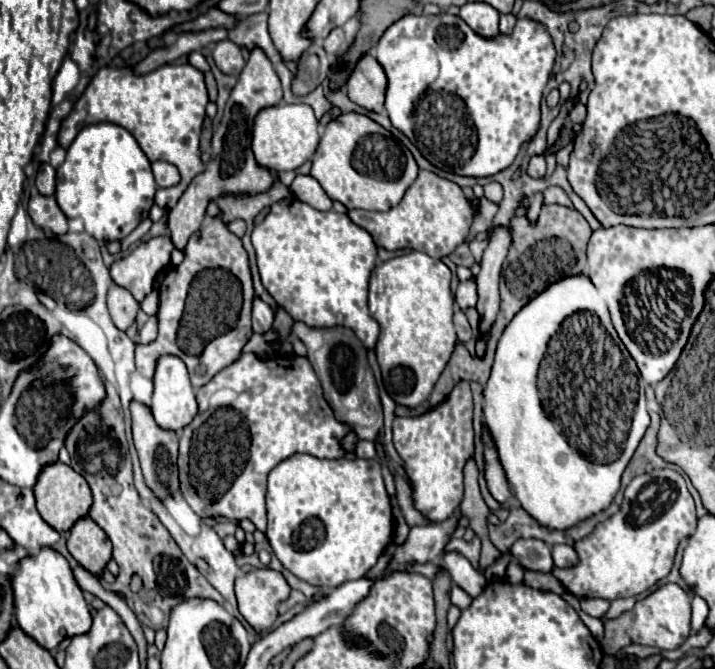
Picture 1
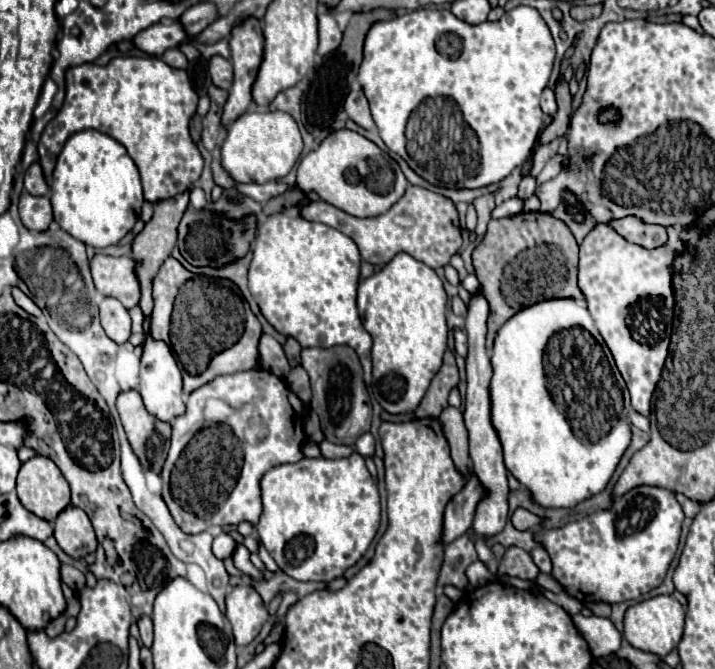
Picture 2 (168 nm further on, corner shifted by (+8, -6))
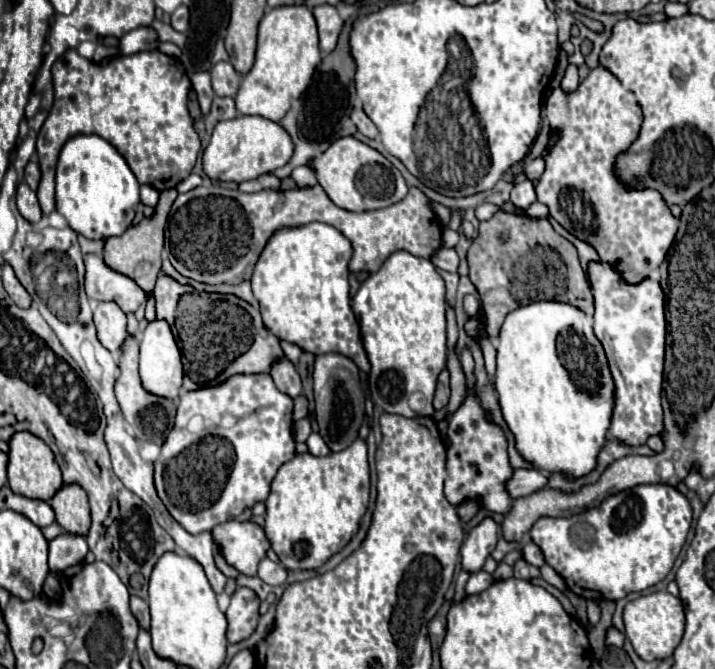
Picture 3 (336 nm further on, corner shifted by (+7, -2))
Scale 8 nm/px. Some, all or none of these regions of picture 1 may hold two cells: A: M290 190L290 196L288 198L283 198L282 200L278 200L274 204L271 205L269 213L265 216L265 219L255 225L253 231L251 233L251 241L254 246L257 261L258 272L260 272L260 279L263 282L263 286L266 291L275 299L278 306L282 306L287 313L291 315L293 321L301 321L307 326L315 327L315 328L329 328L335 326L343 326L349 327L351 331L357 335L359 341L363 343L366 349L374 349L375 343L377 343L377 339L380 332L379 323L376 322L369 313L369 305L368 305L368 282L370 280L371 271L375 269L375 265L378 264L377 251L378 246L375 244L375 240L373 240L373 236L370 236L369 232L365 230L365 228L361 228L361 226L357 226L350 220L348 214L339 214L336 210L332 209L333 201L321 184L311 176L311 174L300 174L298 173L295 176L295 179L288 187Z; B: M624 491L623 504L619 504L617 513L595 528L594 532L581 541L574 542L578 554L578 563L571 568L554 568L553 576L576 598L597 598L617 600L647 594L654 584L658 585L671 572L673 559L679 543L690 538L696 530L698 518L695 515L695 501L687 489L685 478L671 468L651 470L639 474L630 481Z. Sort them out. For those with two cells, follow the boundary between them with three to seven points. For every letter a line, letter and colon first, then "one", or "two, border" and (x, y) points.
A: two, border (290, 195), (305, 201), (316, 209), (331, 209)
B: one

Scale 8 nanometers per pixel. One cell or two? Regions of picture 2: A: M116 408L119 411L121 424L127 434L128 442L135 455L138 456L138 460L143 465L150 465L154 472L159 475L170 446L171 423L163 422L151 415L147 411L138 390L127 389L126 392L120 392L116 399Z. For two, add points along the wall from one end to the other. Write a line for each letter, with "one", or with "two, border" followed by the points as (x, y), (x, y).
A: one

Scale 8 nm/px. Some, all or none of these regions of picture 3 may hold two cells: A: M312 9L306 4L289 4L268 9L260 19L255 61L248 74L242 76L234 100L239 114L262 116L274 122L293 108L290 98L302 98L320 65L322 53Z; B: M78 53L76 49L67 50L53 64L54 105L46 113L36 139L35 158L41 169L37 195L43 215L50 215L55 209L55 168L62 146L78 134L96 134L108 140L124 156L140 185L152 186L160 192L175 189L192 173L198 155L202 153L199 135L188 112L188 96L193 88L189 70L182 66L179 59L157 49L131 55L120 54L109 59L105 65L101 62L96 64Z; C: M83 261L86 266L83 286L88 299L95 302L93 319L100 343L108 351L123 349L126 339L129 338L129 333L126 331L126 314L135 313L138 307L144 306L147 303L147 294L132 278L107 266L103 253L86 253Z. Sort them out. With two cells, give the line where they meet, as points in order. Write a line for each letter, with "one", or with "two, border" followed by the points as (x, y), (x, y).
A: one
B: one
C: two, border (95, 302), (97, 300), (111, 300), (125, 314)

